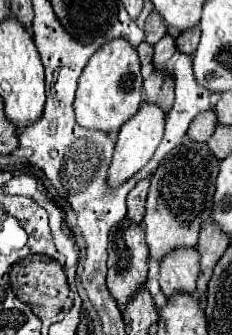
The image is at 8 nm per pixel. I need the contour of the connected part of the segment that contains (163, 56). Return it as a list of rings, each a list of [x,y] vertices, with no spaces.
[[[168,33],[164,39],[160,39],[156,45],[154,45],[154,69],[158,73],[164,73],[166,71],[166,65],[170,61],[170,57],[176,53],[176,45],[174,45],[174,39],[172,35]]]

